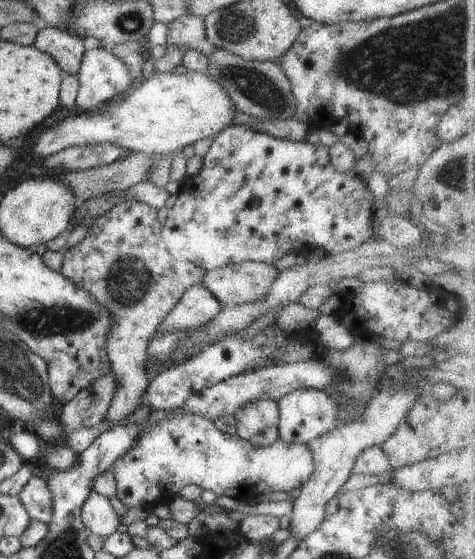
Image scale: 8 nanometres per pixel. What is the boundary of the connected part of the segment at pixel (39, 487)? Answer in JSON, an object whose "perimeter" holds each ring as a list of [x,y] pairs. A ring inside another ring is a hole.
{"perimeter":[[[33,474],[16,495],[31,520],[46,524],[52,514],[53,495],[45,479]]]}

